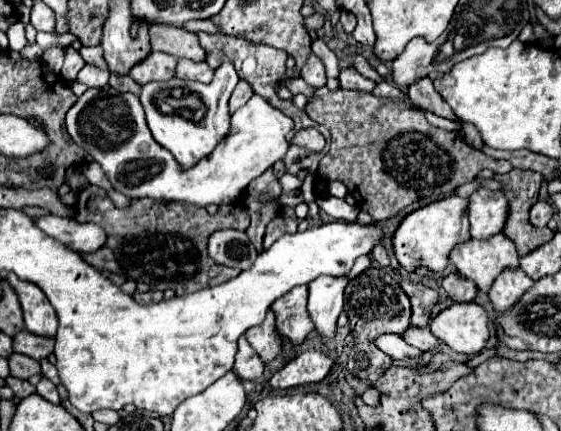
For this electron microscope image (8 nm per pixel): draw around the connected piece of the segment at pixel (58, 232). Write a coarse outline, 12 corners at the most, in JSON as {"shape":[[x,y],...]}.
{"shape":[[45,215],[35,223],[49,237],[93,253],[107,235],[99,225]]}

